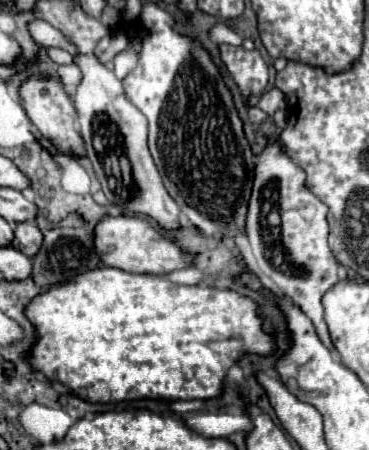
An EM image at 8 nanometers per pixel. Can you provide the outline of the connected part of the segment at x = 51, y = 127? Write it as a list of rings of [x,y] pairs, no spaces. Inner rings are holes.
[[[28,78],[20,88],[20,98],[22,98],[22,104],[24,104],[24,110],[26,110],[28,118],[42,132],[42,136],[50,138],[62,150],[72,150],[76,154],[84,154],[82,136],[76,130],[74,102],[60,82],[44,80],[44,78]]]

